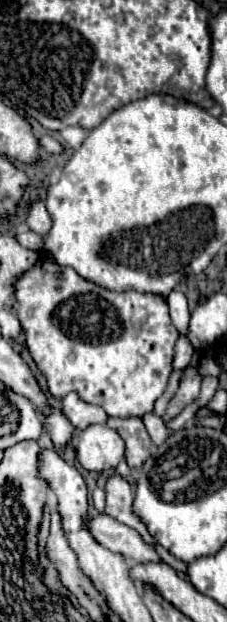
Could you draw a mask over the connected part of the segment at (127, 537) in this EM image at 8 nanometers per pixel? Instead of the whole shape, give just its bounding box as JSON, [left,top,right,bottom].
[91,515,161,563]

